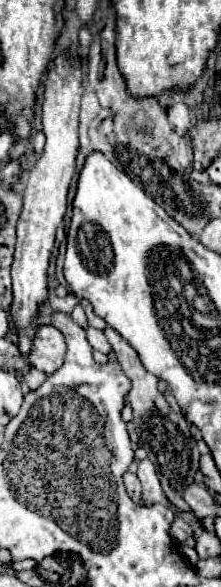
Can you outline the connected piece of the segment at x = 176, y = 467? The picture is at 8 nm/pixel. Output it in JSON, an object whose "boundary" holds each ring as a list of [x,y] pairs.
{"boundary":[[[105,327],[105,337],[113,347],[113,353],[121,365],[121,369],[125,371],[125,375],[131,379],[131,389],[127,393],[127,401],[133,409],[133,423],[137,425],[137,435],[139,435],[139,447],[143,447],[149,453],[149,459],[155,463],[157,471],[159,471],[159,479],[161,479],[161,487],[167,495],[167,499],[181,509],[185,505],[181,493],[183,487],[187,487],[187,483],[193,483],[195,471],[199,469],[199,449],[195,439],[189,433],[189,423],[185,421],[183,415],[177,415],[171,411],[169,403],[165,401],[163,393],[157,389],[157,377],[151,375],[139,361],[137,351],[113,329],[113,327]]]}

